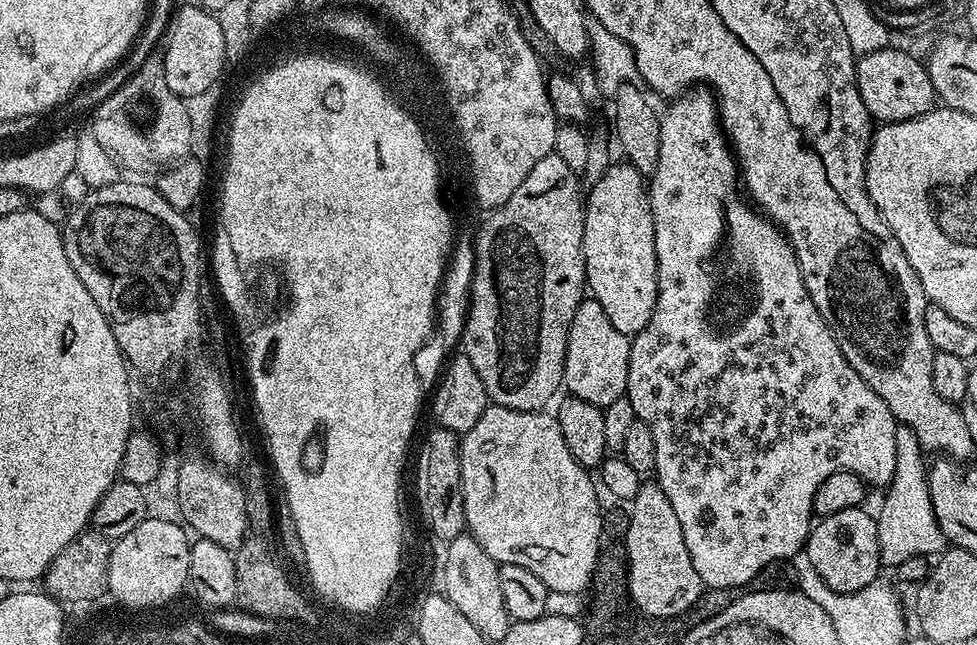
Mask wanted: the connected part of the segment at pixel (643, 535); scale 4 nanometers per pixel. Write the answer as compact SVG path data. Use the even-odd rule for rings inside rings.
M641 483L638 494L630 502L632 513L628 516L628 529L622 543L628 556L628 592L632 603L643 615L657 618L683 616L689 608L699 604L705 591L704 583L690 562L682 526L670 506L670 498L662 494L659 484Z

